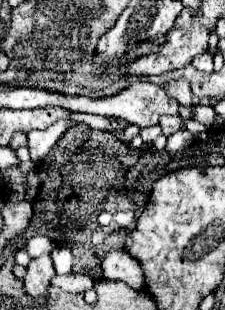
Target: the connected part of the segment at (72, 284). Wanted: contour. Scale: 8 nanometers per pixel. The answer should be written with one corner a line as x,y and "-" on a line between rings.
68,274
68,276
56,276
52,280
52,286
58,286
70,294
84,294
86,290
90,290
94,286
94,282
96,280
92,280
86,274

